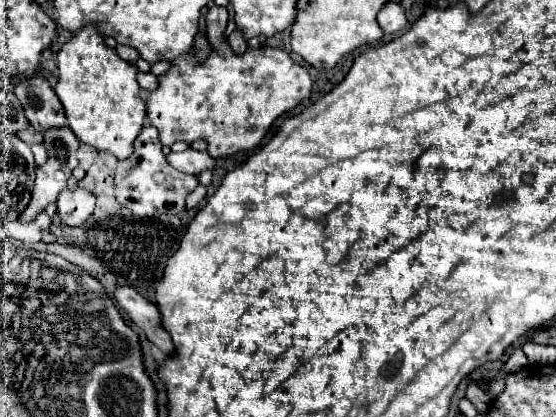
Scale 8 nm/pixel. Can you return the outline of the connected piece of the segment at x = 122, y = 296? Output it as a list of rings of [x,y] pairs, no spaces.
[[[118,287],[116,289],[116,303],[120,309],[124,309],[130,319],[146,333],[146,337],[164,353],[174,355],[174,343],[172,337],[162,327],[160,311],[154,303],[144,299],[138,291],[132,287]]]

